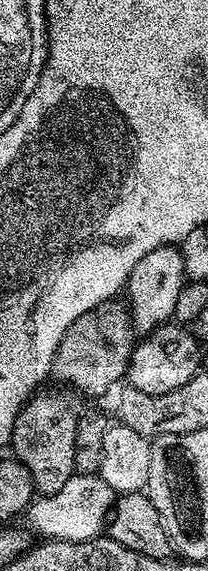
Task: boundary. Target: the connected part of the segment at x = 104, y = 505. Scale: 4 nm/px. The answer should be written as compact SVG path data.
M77 473L63 483L60 491L34 500L27 510L28 528L34 534L37 532L38 538L50 541L92 541L102 536L114 504L114 491L100 475Z

